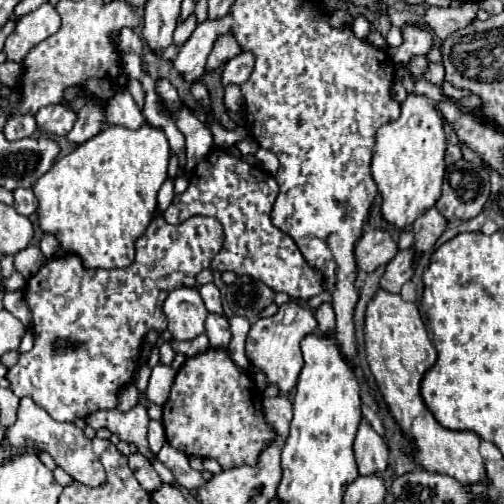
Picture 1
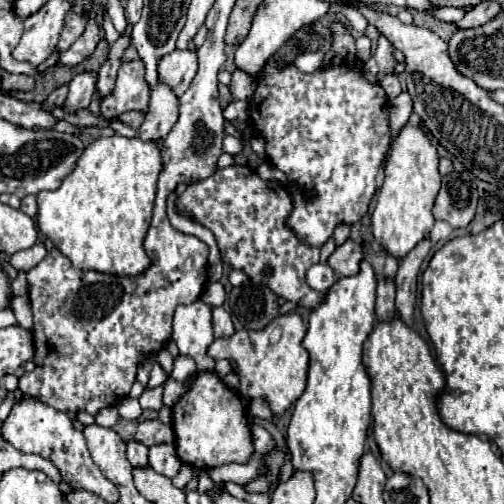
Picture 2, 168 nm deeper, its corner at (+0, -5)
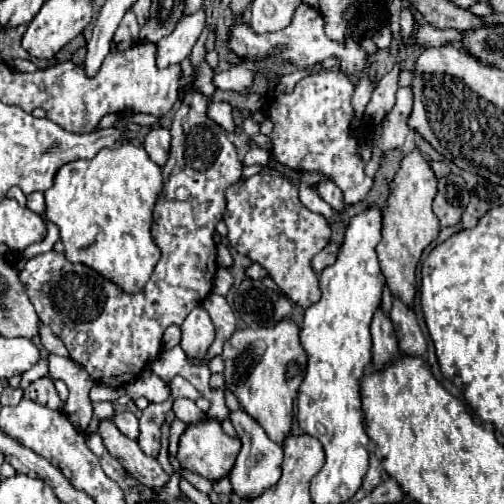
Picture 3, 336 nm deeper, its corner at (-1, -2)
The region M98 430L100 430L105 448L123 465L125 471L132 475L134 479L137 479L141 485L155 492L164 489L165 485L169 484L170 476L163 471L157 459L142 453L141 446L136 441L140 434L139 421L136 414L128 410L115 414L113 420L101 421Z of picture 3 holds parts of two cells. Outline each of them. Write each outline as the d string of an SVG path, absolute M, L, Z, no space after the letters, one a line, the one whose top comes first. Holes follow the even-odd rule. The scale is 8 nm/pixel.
M123 411L122 413L115 414L113 418L114 424L119 429L119 432L129 437L129 439L136 440L139 437L139 421L136 414L131 411Z
M113 420L101 421L98 430L105 448L141 485L155 492L169 484L170 476L163 471L157 459L142 453L137 441L120 433Z

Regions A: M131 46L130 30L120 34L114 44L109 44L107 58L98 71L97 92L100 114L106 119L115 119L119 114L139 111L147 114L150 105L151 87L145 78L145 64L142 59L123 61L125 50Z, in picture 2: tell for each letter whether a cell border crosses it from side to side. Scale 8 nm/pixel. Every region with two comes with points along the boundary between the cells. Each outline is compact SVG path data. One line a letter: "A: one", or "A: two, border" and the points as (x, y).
A: two, border (123, 61), (119, 65), (111, 90), (106, 95), (98, 95)

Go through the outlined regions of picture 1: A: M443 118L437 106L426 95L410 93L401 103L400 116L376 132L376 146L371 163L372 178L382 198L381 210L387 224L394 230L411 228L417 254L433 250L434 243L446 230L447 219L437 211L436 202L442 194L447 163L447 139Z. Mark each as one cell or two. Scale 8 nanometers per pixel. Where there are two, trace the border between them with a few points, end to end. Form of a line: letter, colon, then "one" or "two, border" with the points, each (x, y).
A: two, border (434, 207), (431, 206), (424, 210), (410, 227)

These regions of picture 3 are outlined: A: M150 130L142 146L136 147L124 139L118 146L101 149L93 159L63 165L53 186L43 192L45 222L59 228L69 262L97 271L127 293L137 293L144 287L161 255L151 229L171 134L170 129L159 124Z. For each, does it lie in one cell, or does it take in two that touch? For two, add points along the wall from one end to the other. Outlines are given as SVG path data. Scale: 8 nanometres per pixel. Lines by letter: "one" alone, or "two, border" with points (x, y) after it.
A: two, border (141, 147), (150, 157), (161, 166)

